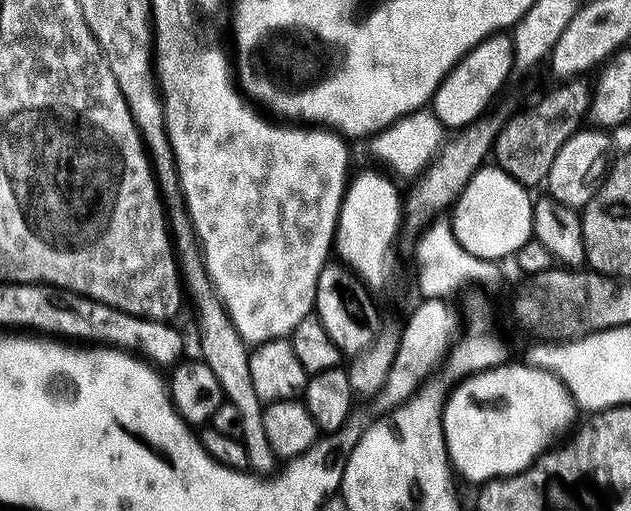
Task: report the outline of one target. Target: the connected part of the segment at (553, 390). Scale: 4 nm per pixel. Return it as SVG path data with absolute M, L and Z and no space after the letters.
M504 362L497 368L476 372L474 376L458 381L450 389L443 405L443 437L447 443L447 458L452 469L458 475L460 472L465 479L472 480L475 486L493 480L496 476L512 476L514 472L524 472L538 456L543 455L560 439L558 436L571 423L576 423L575 397L554 373L543 368L531 368L522 362L511 363Z

